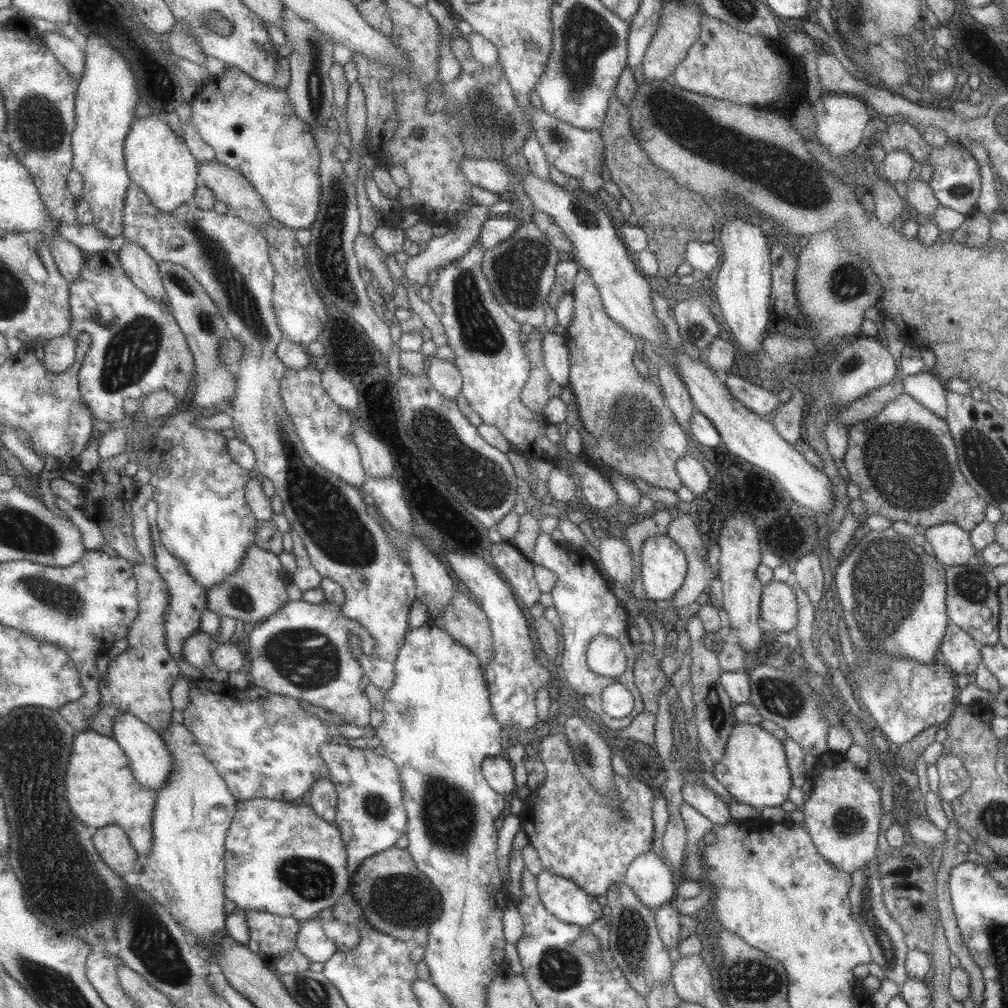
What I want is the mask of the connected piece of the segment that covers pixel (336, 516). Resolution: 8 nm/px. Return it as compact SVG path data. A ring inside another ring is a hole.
M135 182L127 192L123 217L125 230L122 238L143 245L160 264L173 262L189 269L206 292L214 298L228 322L230 334L245 347L245 357L237 373L239 380L235 386L236 392L230 409L237 437L255 449L259 477L266 477L273 482L275 493L283 499L283 512L291 521L293 529L302 536L315 568L321 576L330 578L343 588L346 597L341 608L345 615L359 620L375 638L377 651L374 656L366 656L365 652L361 651L359 637L355 634L351 636L351 651L361 661L370 682L388 692L397 680L396 663L401 648L405 646L407 632L411 629L410 612L411 606L418 598L418 584L410 563L401 558L398 549L391 543L391 538L387 538L387 530L371 516L365 492L352 484L347 484L347 481L317 463L307 451L301 435L297 433L294 418L288 412L285 399L281 395L281 380L287 376L290 368L277 354L285 335L279 326L278 313L274 308L276 269L271 262L267 237L233 212L223 214L215 209L208 211L201 209L194 201L187 201L177 208L177 211L163 213L151 202L145 189Z

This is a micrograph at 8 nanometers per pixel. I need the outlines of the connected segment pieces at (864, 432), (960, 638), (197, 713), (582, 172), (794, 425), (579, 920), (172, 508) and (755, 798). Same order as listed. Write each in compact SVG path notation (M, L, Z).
M901 392L895 400L891 400L891 402L887 402L885 405L886 406L883 410L881 410L881 413L877 414L872 419L856 423L848 428L847 450L845 450L845 454L843 454L842 458L843 466L847 468L847 474L849 474L849 476L845 474L844 477L847 481L858 486L858 498L860 498L862 502L865 502L865 506L867 506L867 512L865 512L865 514L883 515L883 517L889 519L891 522L904 520L911 526L919 524L921 526L931 527L941 523L951 523L956 524L959 528L969 532L978 522L983 521L983 518L985 518L985 513L983 512L985 512L987 501L983 497L979 496L979 494L977 494L977 492L975 492L975 490L967 484L965 477L959 470L955 443L951 438L951 433L949 433L946 421L943 420L943 418L939 418L939 416L935 416L935 414L929 412L927 408L924 408L919 402L915 401L914 398L911 398L909 394L905 394L905 392Z
M947 623L943 640L939 643L938 657L956 674L975 672L981 655L979 645L962 628Z
M205 678L193 679L189 685L190 701L183 711L183 722L195 734L205 757L218 769L231 793L238 799L293 801L302 798L312 790L317 780L330 779L329 765L325 765L320 754L323 744L333 743L335 736L347 739L377 736L376 728L371 725L357 726L346 722L341 726L327 726L321 718L307 712L296 698L275 694L255 684L239 689L228 682L216 683Z
M532 103L531 107L533 107L533 110L531 110L533 126L550 164L556 166L561 172L579 180L580 188L583 188L587 194L596 195L597 190L603 186L601 167L605 162L603 155L605 144L603 144L599 134L585 134L580 128L549 114L543 107L537 109Z
M800 388L790 391L789 401L784 402L780 408L776 408L776 411L769 416L769 422L783 440L793 445L799 438L801 417L805 415L802 410L804 392L800 392Z
M542 870L538 878L543 903L559 920L586 927L603 917L600 901L583 892L573 880L547 870Z
M183 410L157 422L158 431L151 440L145 440L144 452L148 453L146 464L151 471L147 483L155 488L155 499L159 504L158 525L162 542L175 557L183 560L199 584L209 589L239 571L247 549L257 542L259 520L247 500L246 486L252 479L249 471L231 457L227 449L229 439L221 431L195 425L198 418L201 418L198 410Z
M736 723L731 728L723 759L713 771L713 776L732 798L755 810L781 806L788 800L792 787L782 742L758 724Z

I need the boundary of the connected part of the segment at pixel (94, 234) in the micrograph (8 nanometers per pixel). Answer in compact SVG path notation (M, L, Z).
M59 223L57 232L60 236L63 236L65 240L77 244L77 246L85 250L85 252L92 254L102 254L109 249L116 249L119 245L119 241L115 238L105 236L93 223L77 223L74 225Z

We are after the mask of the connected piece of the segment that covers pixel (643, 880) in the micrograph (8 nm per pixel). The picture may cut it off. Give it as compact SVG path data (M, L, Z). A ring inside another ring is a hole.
M652 847L627 865L623 880L639 901L653 910L674 898L677 880Z

